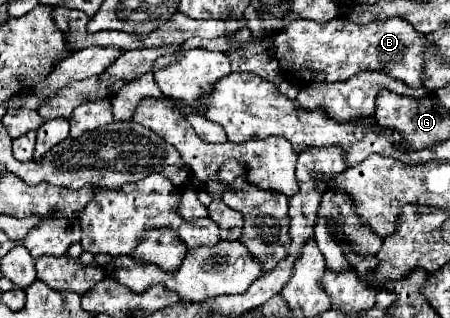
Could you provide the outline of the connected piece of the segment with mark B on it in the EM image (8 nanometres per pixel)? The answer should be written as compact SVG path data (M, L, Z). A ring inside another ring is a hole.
M334 18L326 24L318 24L312 20L296 20L296 22L290 22L282 32L274 34L272 44L276 48L274 56L282 64L282 70L288 74L296 74L298 78L302 78L306 82L342 82L358 72L366 72L366 70L382 72L384 70L392 78L406 82L410 88L422 86L420 76L422 76L426 40L402 18L376 20L370 24L354 24L354 22L346 22L340 18Z

